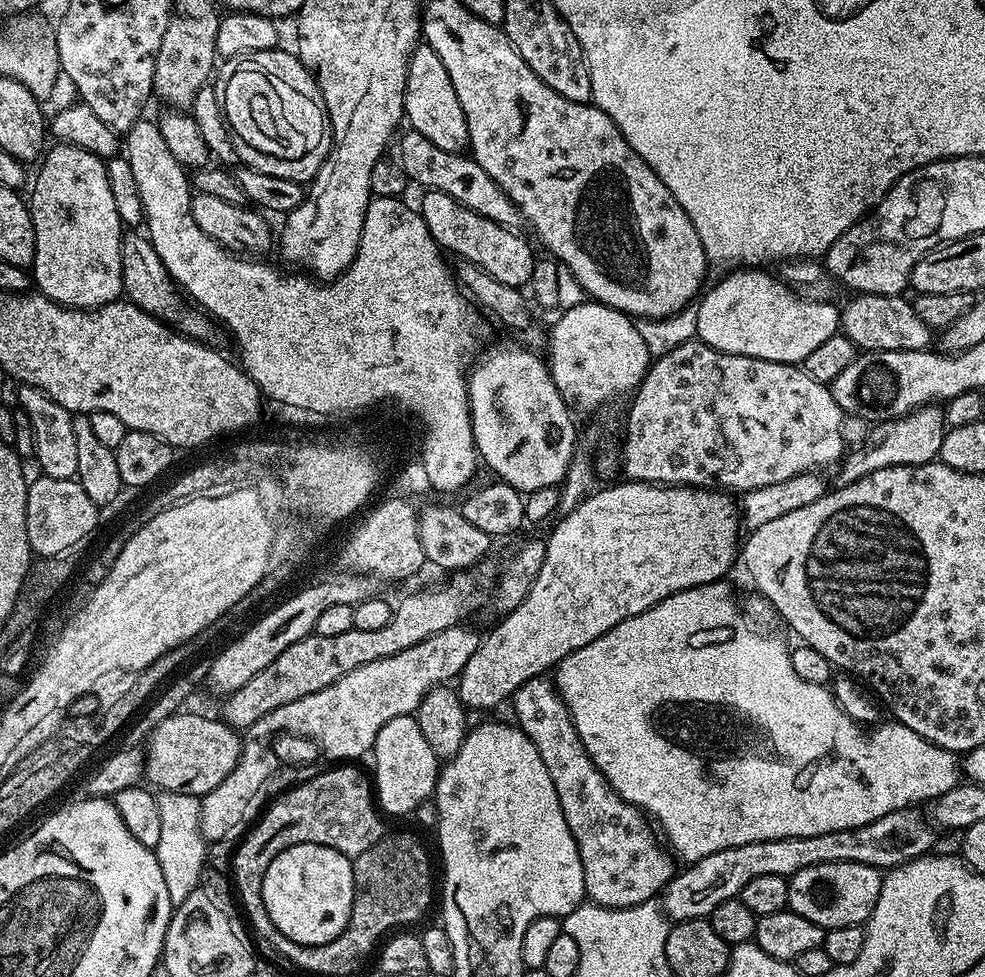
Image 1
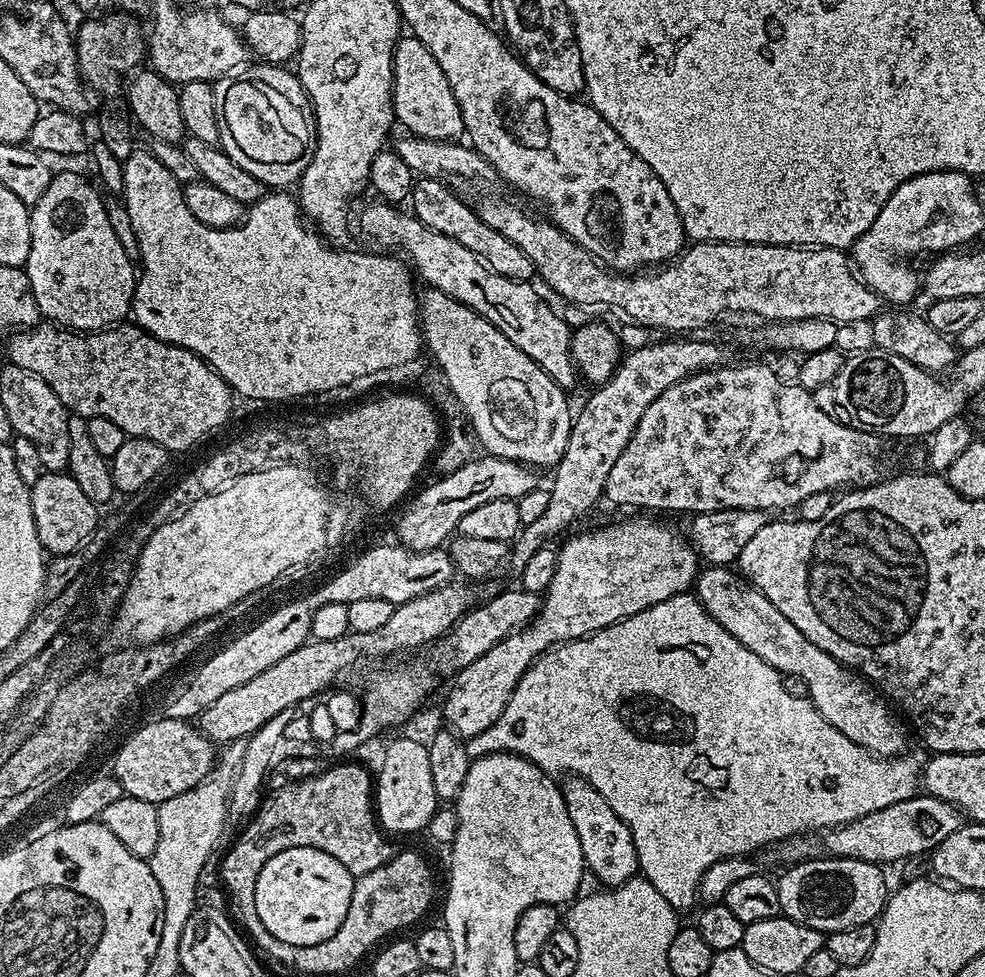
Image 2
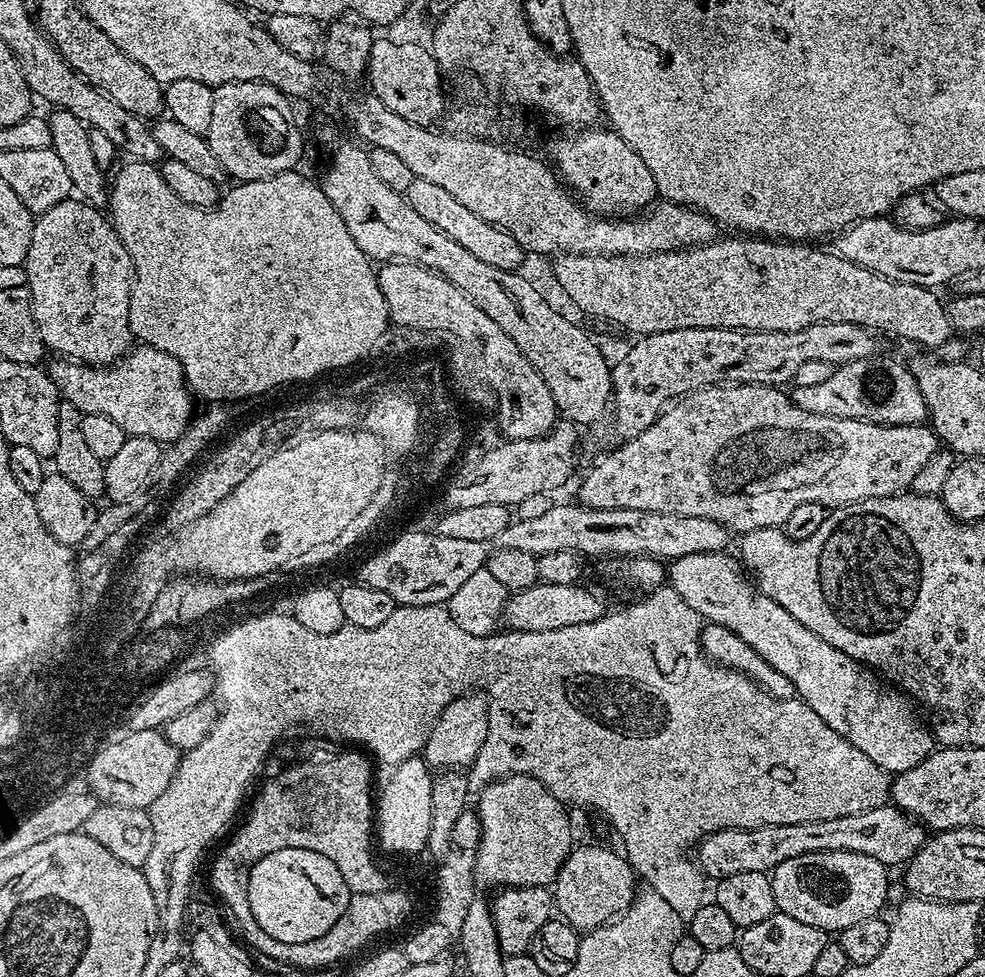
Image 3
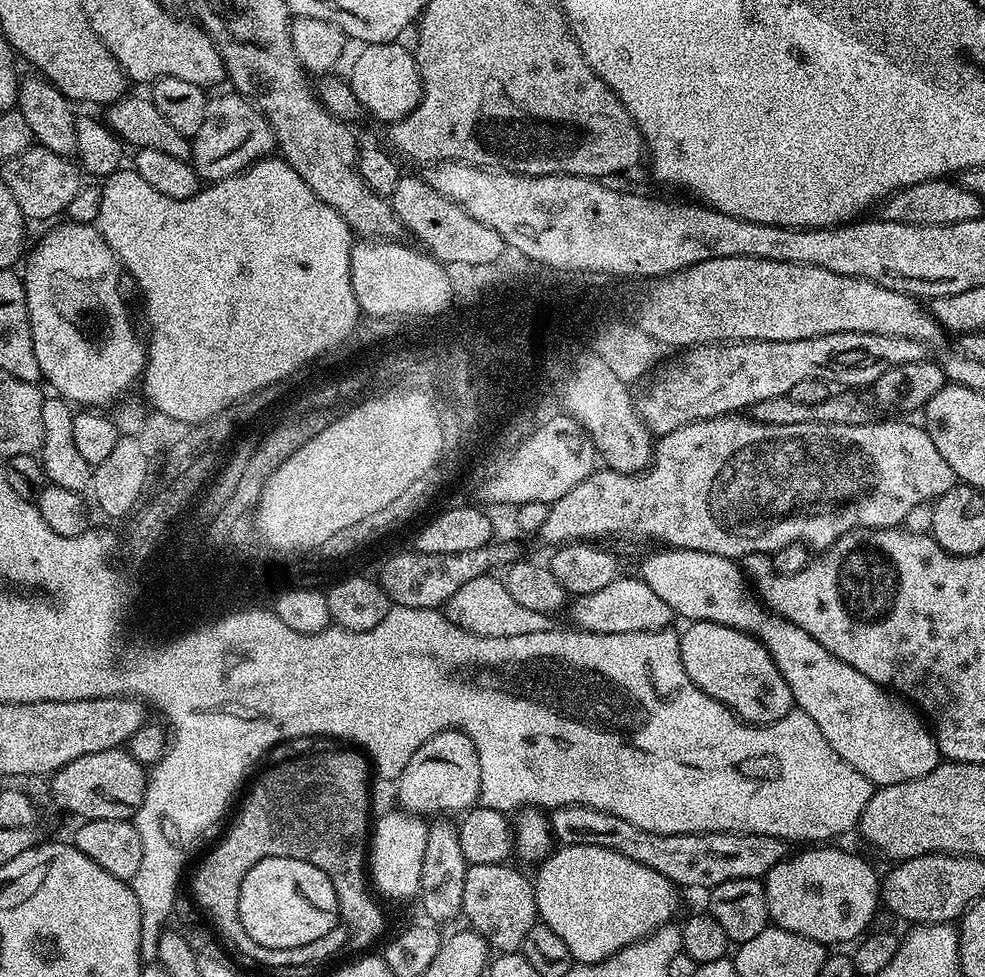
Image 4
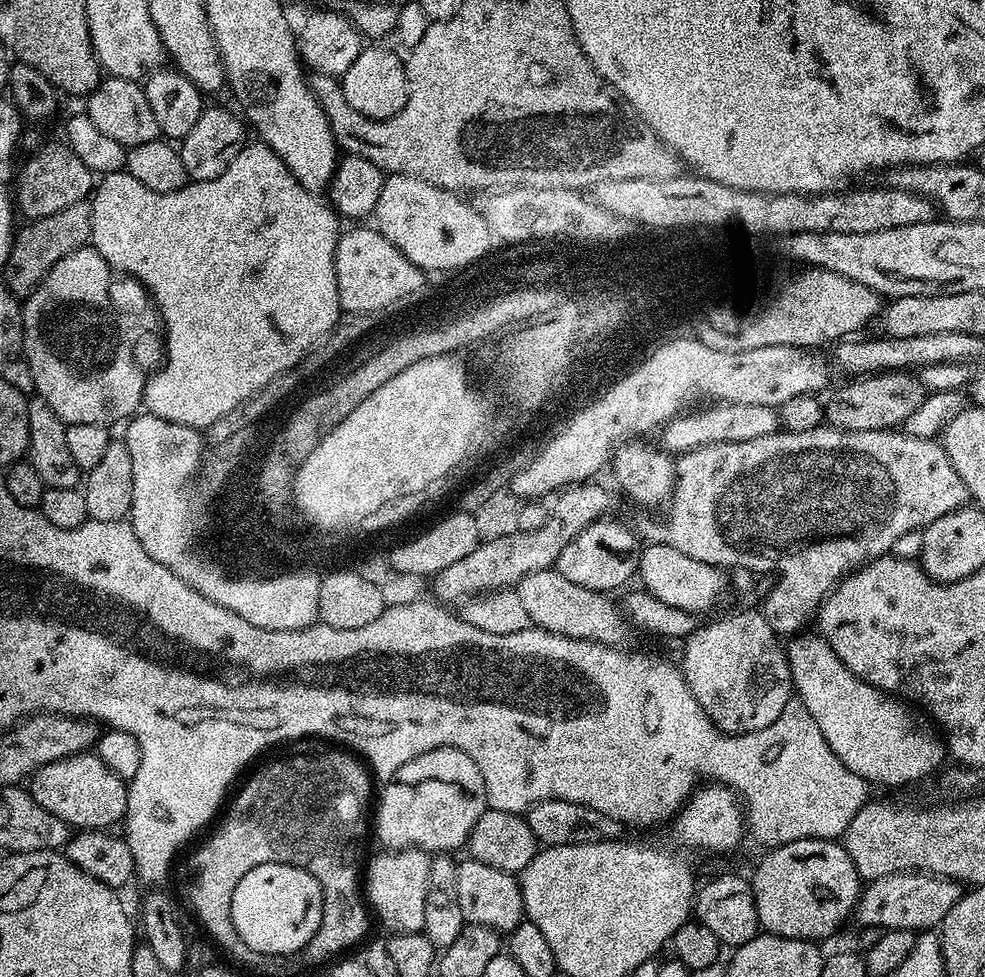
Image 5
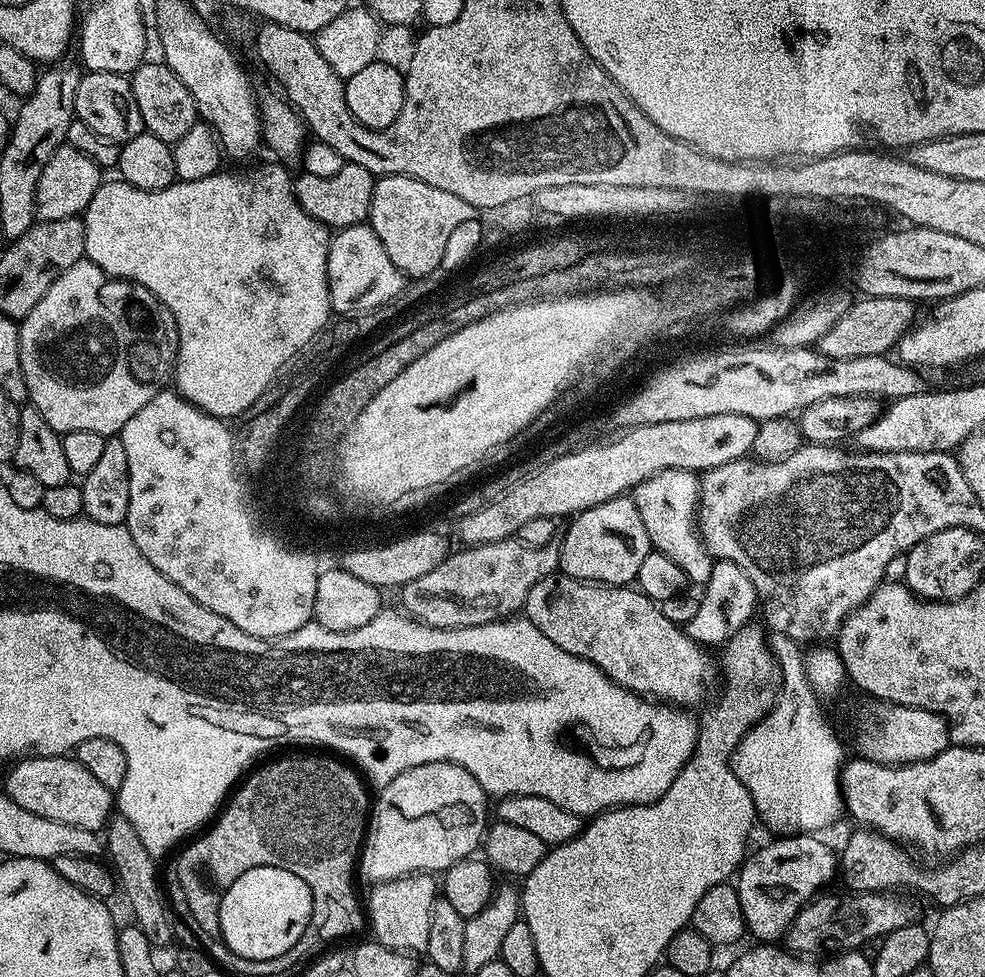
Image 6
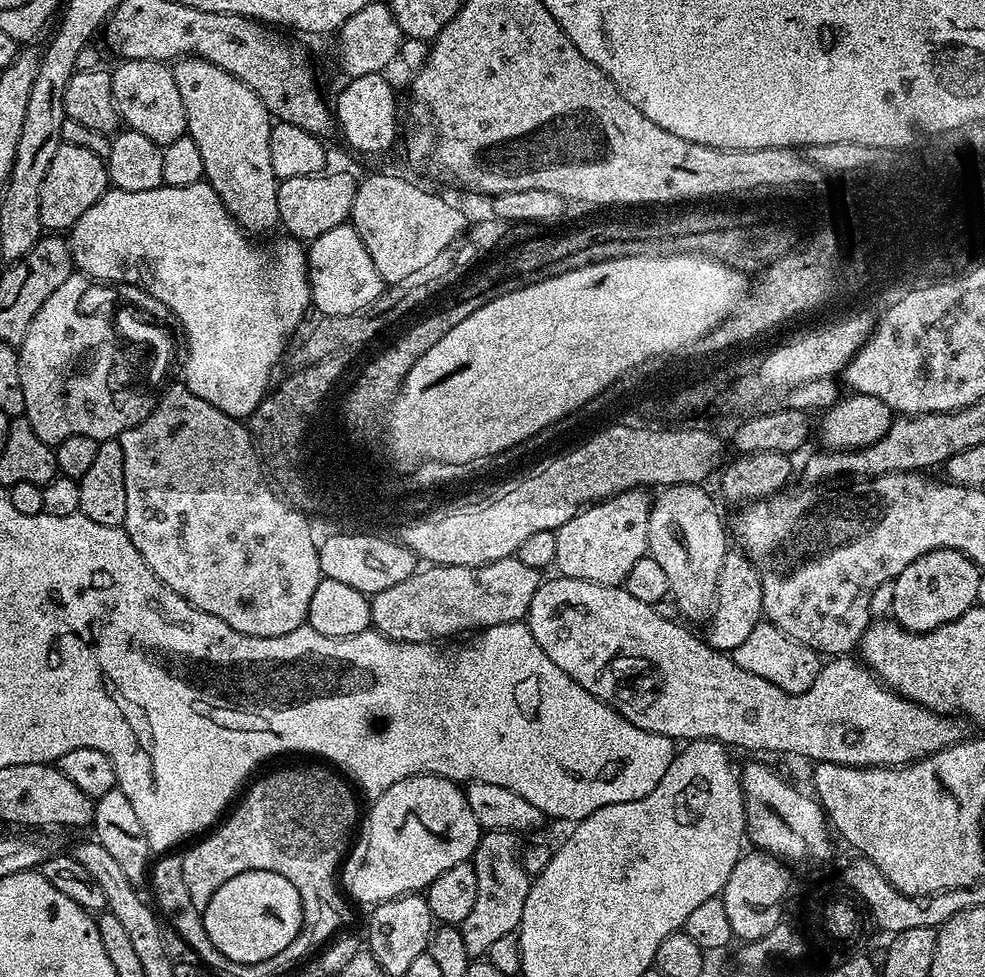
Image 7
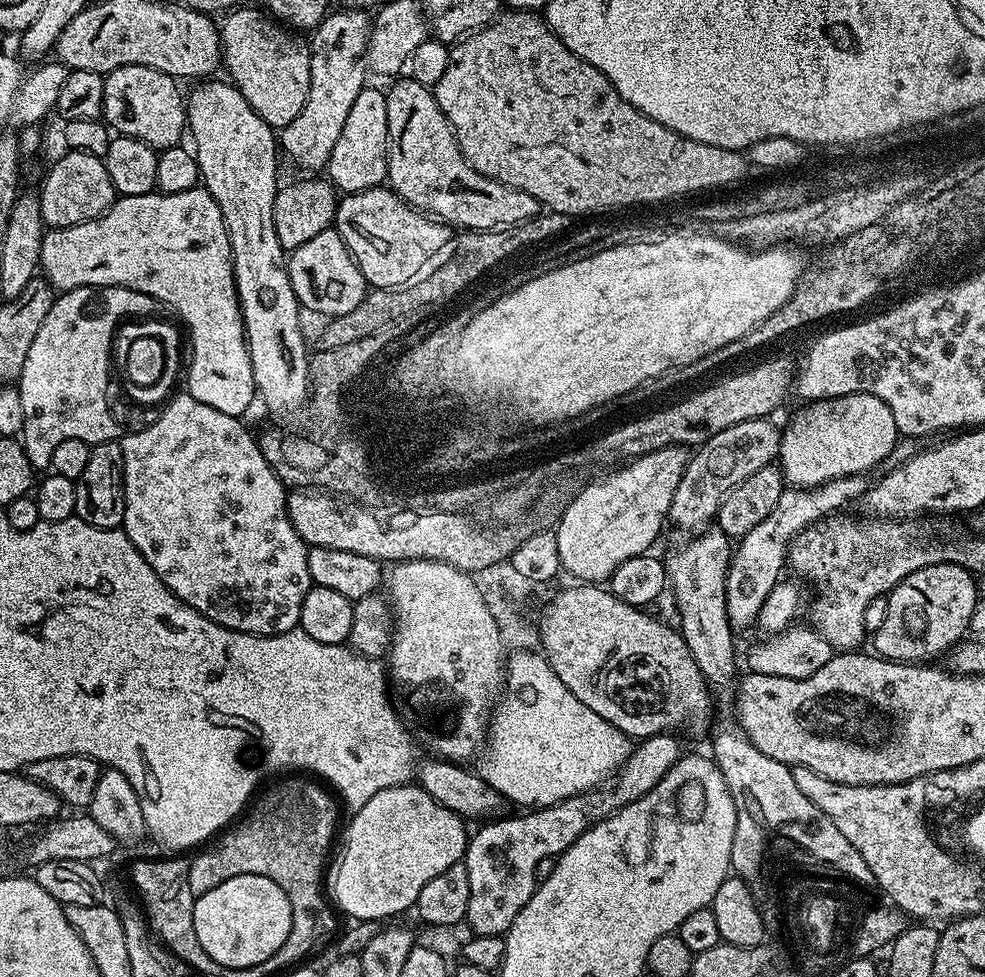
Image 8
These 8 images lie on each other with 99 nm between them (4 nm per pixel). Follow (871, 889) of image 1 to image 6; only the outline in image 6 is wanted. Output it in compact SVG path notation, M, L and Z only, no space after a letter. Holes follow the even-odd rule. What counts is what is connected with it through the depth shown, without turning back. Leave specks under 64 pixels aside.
M784 834L773 844L760 848L745 859L738 869L734 887L738 902L742 902L744 927L760 942L776 942L787 932L792 920L804 905L838 876L838 856L816 834Z

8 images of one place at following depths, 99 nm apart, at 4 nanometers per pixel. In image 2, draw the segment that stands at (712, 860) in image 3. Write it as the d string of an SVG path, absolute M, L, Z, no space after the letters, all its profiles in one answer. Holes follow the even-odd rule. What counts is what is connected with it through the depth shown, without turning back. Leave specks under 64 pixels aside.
M917 794L908 800L894 802L894 806L874 810L874 814L866 814L849 824L837 824L835 828L819 834L793 836L779 845L780 856L786 860L789 856L800 858L823 853L828 858L870 860L873 864L887 866L895 860L908 860L911 856L922 855L923 852L924 855L931 854L938 845L946 842L946 838L950 838L950 834L954 834L954 830L960 828L961 823L962 813L955 804L937 796Z

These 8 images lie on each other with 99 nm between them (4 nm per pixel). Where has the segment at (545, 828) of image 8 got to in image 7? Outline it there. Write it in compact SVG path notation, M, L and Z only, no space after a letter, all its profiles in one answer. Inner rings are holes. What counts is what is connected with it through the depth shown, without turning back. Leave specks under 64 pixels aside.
M485 831L474 850L470 862L478 878L478 894L474 897L474 907L470 914L466 914L458 926L469 957L487 957L490 946L494 946L497 938L519 929L530 877L518 855L518 848L516 852L516 840L517 837L510 832Z

